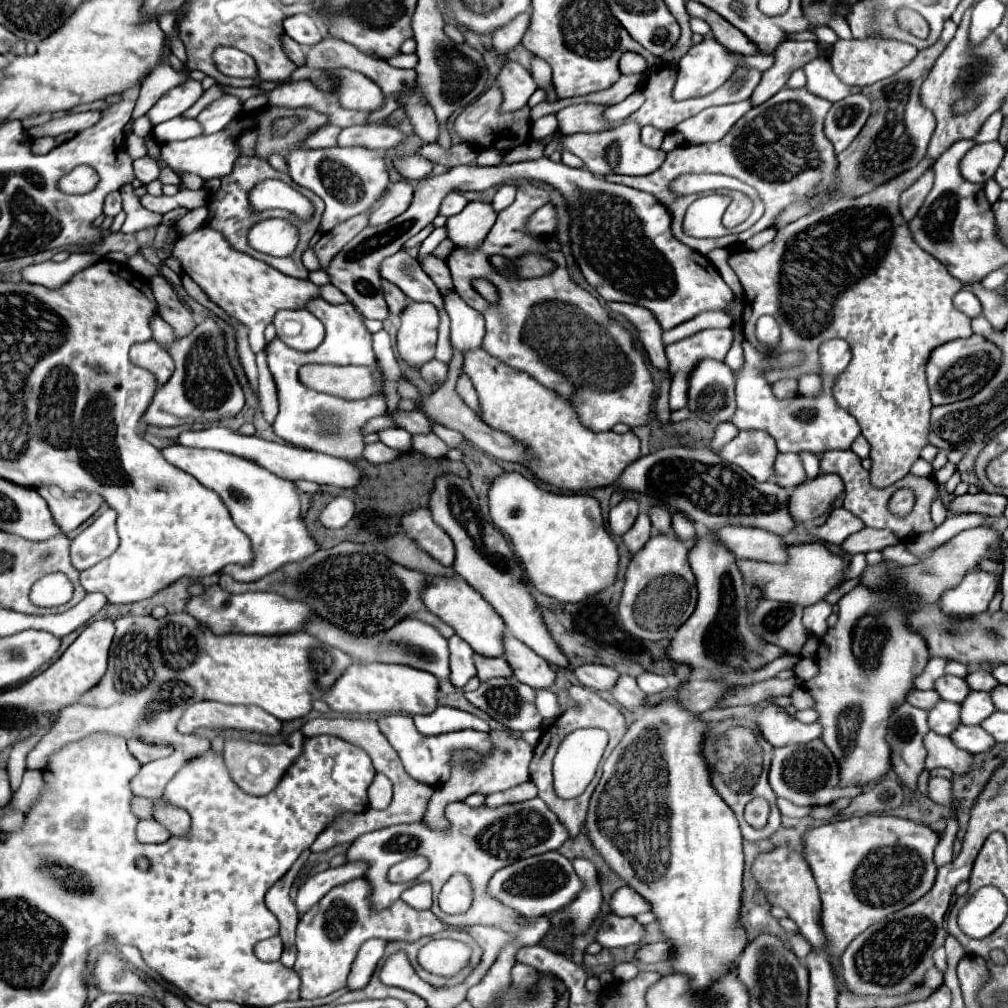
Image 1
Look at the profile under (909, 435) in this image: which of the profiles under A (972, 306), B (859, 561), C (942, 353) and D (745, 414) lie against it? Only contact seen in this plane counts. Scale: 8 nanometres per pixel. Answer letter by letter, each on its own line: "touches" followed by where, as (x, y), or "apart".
A: touches (957, 308)
B: apart
C: touches (926, 363)
D: touches (837, 376)

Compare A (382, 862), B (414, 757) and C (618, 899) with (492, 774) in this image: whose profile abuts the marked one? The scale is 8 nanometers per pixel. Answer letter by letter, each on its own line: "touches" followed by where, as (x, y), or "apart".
A: touches (444, 816)
B: touches (451, 764)
C: apart

